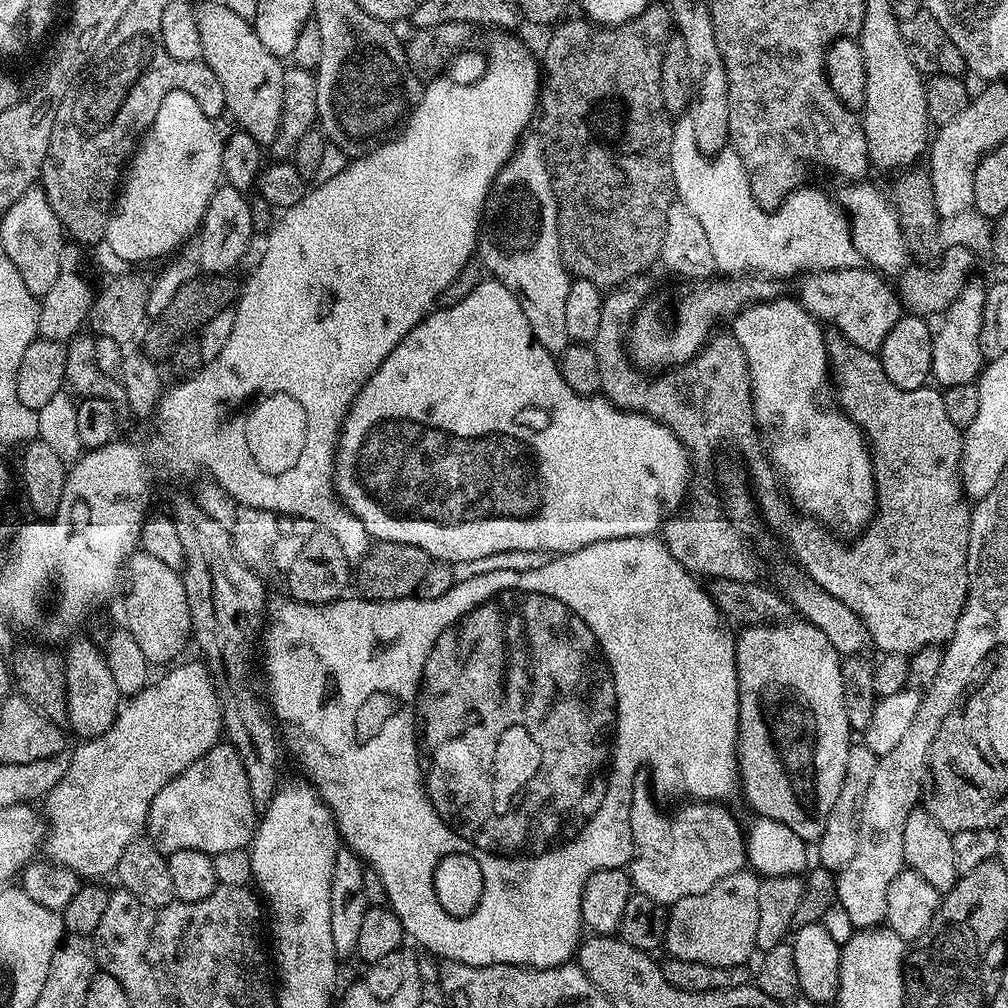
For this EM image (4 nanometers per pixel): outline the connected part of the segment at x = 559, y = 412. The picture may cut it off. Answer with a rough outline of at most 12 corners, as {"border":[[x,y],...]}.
{"border":[[520,297],[428,313],[330,480],[453,566],[661,527],[666,425],[582,399]]}

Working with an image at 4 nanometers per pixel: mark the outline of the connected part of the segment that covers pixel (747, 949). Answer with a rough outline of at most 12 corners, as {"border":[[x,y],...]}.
{"border":[[722,878],[676,901],[667,955],[747,965],[757,951],[760,881]]}

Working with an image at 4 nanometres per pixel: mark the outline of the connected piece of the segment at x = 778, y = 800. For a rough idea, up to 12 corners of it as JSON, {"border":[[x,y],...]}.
{"border":[[803,618],[736,636],[736,766],[815,842],[854,732]]}

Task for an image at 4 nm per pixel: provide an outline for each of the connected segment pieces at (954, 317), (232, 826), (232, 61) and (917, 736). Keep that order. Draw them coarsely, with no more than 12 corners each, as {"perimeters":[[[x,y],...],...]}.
{"perimeters":[[[969,279],[932,338],[932,376],[977,379],[985,285]],[[238,753],[209,754],[148,807],[157,851],[214,857],[258,827]],[[223,2],[198,12],[203,63],[261,146],[278,134],[285,65]],[[961,612],[910,728],[876,761],[836,876],[857,929],[887,917],[934,734],[992,651]]]}

